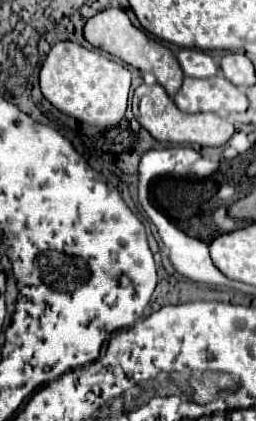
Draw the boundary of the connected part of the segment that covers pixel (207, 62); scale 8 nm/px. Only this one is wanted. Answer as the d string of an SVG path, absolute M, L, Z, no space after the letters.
M188 48L180 50L178 62L184 74L192 78L208 78L218 72L218 64L206 52L200 52L200 50L188 50Z

